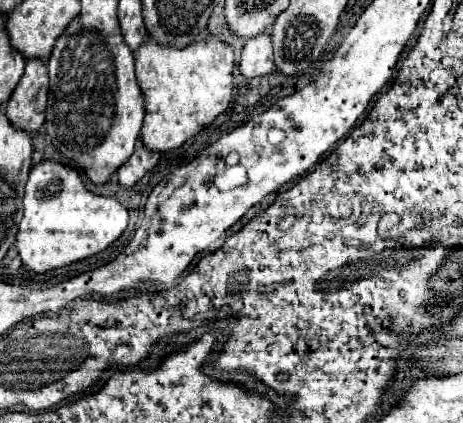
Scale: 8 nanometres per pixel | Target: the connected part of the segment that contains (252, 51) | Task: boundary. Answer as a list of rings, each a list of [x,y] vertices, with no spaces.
[[[263,32],[261,36],[247,40],[243,46],[243,52],[241,52],[239,72],[245,78],[255,78],[255,76],[269,74],[273,68],[275,68],[275,60],[273,60],[271,34]]]

